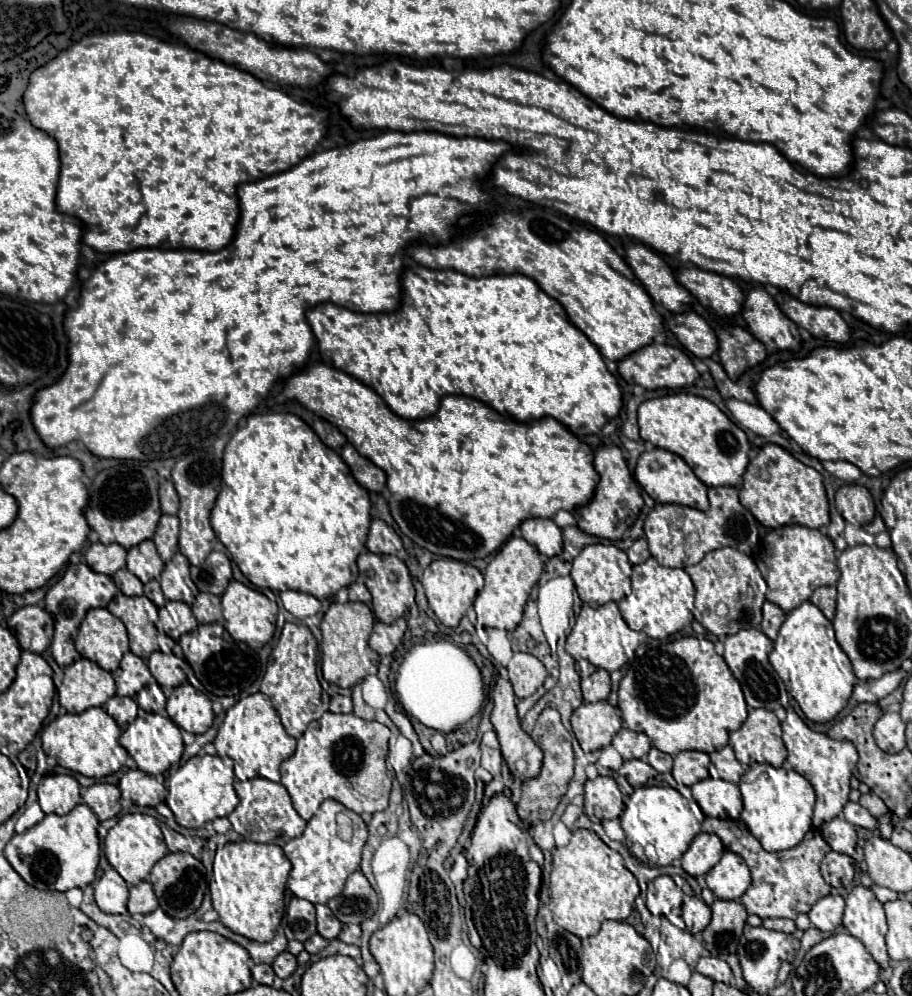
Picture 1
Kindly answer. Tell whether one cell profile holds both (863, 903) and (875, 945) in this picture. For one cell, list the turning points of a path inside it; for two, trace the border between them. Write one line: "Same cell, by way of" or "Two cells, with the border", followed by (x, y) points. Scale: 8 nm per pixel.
Same cell, by way of (857, 919), (869, 936)

